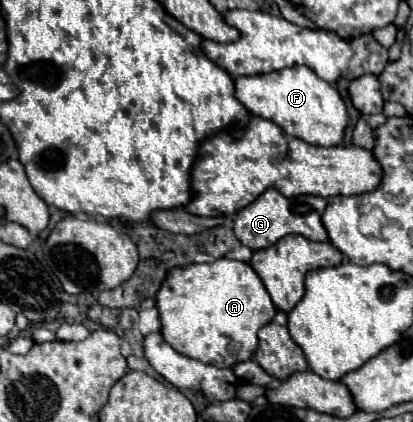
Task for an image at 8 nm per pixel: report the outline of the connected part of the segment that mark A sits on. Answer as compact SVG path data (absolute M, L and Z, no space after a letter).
M231 258L173 268L157 292L157 308L165 342L179 354L217 368L233 368L239 362L251 360L259 346L257 332L277 314L257 272L247 262Z

